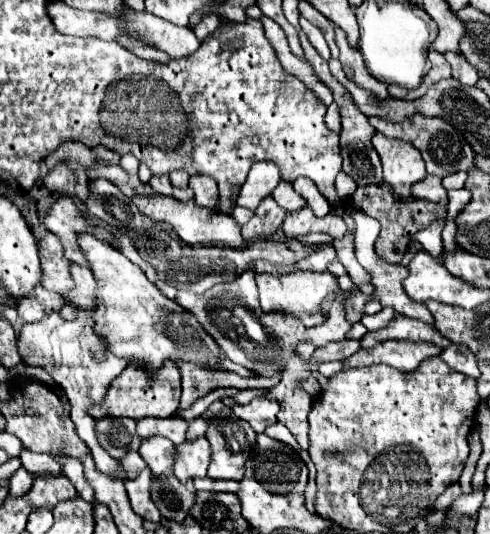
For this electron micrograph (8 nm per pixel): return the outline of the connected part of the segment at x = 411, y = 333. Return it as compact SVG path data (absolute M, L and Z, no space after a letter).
M398 315L394 321L390 321L388 327L384 327L380 331L368 331L364 335L364 339L360 341L360 347L368 351L374 345L378 345L382 341L390 341L390 339L422 341L422 343L430 343L430 345L436 345L436 347L442 347L442 349L446 349L450 345L450 341L440 331L436 331L432 325Z

